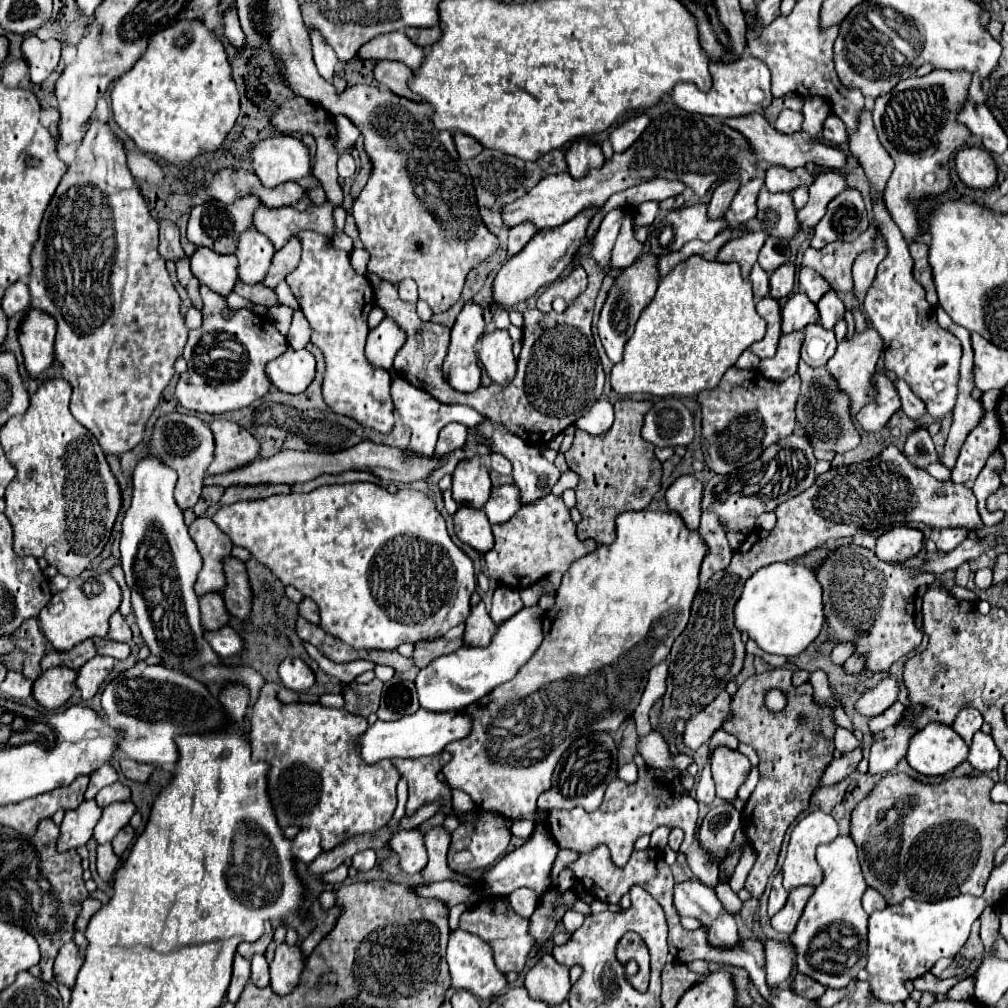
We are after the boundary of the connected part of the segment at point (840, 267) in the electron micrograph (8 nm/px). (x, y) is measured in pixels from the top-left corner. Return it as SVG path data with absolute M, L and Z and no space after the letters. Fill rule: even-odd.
M869 226L853 242L829 242L821 250L807 248L803 254L803 266L819 272L835 292L851 292L853 262L861 252L873 250L875 238L877 238L877 228Z

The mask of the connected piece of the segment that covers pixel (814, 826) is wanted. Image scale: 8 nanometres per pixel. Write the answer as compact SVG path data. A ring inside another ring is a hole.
M811 812L809 816L805 816L791 832L791 840L787 846L787 856L783 862L783 888L785 890L795 890L799 886L819 886L823 880L821 868L817 866L815 860L815 850L819 844L829 844L837 838L837 822L833 820L833 816L825 814L825 812Z

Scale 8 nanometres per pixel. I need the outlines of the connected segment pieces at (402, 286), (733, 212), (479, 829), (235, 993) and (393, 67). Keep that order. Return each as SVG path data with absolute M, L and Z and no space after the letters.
M401 280L399 282L399 296L405 302L417 302L419 300L419 296L417 296L417 284L413 280Z
M763 178L749 180L747 184L743 184L739 188L729 210L725 212L727 224L741 226L741 224L747 224L751 218L757 216L757 196L759 196L761 188L763 188Z
M481 812L481 816L485 816L485 824L473 828L459 826L451 834L449 866L455 872L485 870L505 856L511 832L501 824L501 814Z
M235 954L233 980L231 980L231 986L229 986L229 990L227 990L227 1000L233 1002L233 1004L239 1000L239 996L241 996L245 984L247 984L249 978L251 978L251 968L249 968L249 964L251 964L251 962L249 962L247 958L243 958L241 954Z
M377 62L375 66L375 78L379 80L379 84L387 86L391 92L399 94L399 96L405 96L405 98L411 98L411 100L417 100L417 102L423 102L423 98L415 92L411 92L409 88L409 76L413 76L413 70L407 68L405 64L399 64L399 62Z

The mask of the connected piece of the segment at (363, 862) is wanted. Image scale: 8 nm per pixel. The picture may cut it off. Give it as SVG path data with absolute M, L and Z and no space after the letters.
M367 848L367 850L361 850L353 856L353 868L357 872L369 872L373 870L377 864L377 854L373 848Z

